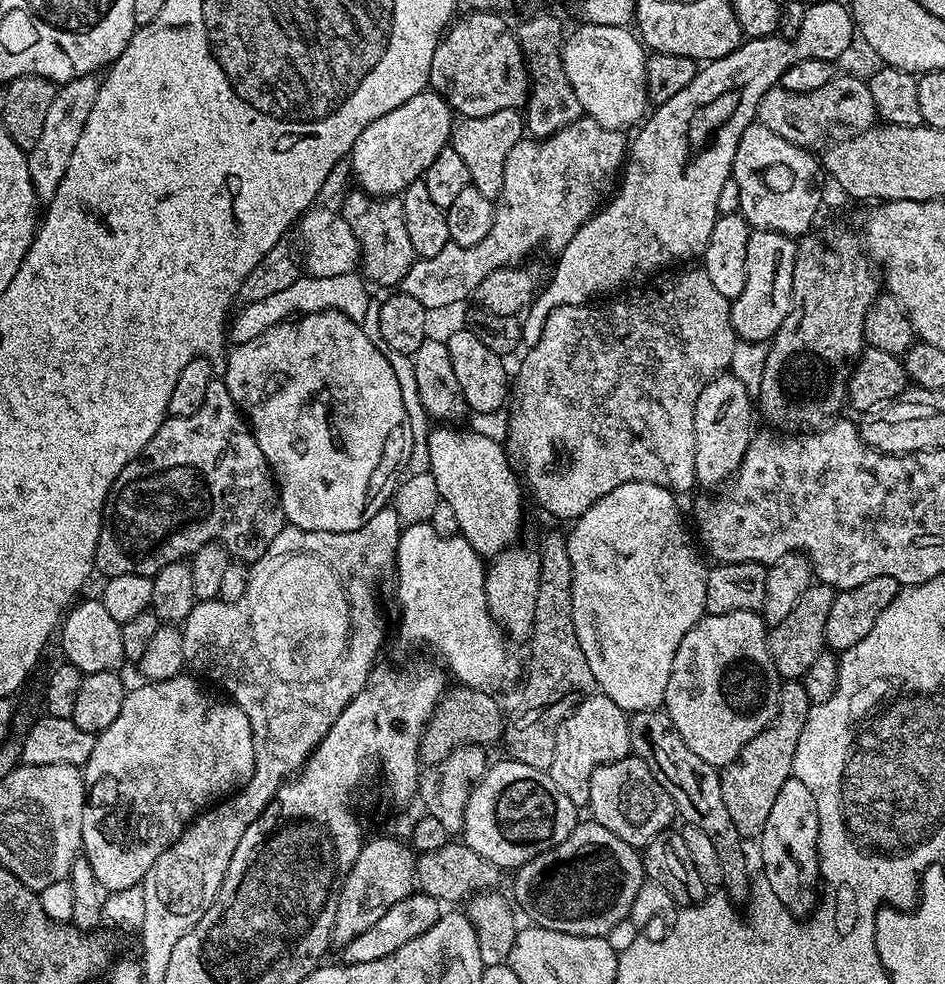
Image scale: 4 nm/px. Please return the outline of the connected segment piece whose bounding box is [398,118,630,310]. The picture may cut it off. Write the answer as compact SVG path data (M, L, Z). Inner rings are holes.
M587 118L574 121L570 126L558 130L545 140L521 138L506 154L506 170L502 174L502 190L500 197L496 199L494 210L494 222L490 226L490 234L478 242L478 246L458 246L449 243L442 246L434 258L413 259L410 270L402 278L398 285L399 291L410 294L417 302L429 310L435 308L448 308L459 300L464 300L475 293L476 287L486 278L486 274L494 274L494 270L502 270L519 265L535 248L545 244L558 254L574 238L579 230L590 217L600 211L602 205L615 193L618 181L622 175L622 169L626 163L626 157L630 152L630 144L625 133L615 128L598 126L598 122Z

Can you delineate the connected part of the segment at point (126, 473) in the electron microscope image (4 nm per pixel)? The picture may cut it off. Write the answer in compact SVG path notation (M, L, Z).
M214 378L210 382L210 390L206 390L206 402L202 402L200 409L189 416L168 416L164 425L158 430L158 434L154 434L154 438L150 438L147 446L128 463L122 470L122 474L118 474L118 478L112 483L112 488L104 500L104 519L100 521L94 568L97 573L101 572L101 577L104 578L118 574L142 574L154 577L166 566L179 560L187 561L198 550L202 550L202 546L214 543L224 547L229 557L236 559L237 556L240 560L251 562L262 558L262 554L268 552L270 542L274 542L274 538L278 538L278 534L284 527L286 527L286 521L280 505L280 494L266 458L262 454L262 450L258 450L258 442L252 436L247 419L236 407L234 398L230 398L230 390L226 390L223 379Z

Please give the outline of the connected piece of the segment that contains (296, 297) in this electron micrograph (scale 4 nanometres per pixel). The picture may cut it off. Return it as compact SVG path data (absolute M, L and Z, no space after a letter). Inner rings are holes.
M356 274L334 278L301 275L300 279L293 280L286 290L269 296L261 295L260 300L252 300L240 313L237 311L230 320L231 343L237 345L250 342L250 338L258 338L258 334L266 334L270 326L281 324L297 314L309 312L341 312L346 318L359 322L365 317L366 306L370 303L367 287L369 288L369 285Z

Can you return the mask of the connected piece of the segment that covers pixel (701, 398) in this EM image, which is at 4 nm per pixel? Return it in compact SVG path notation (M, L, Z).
M731 374L716 376L705 386L702 394L698 394L698 402L694 406L694 470L697 485L705 484L708 487L705 489L716 490L736 475L754 435L752 412L754 416L754 397Z

